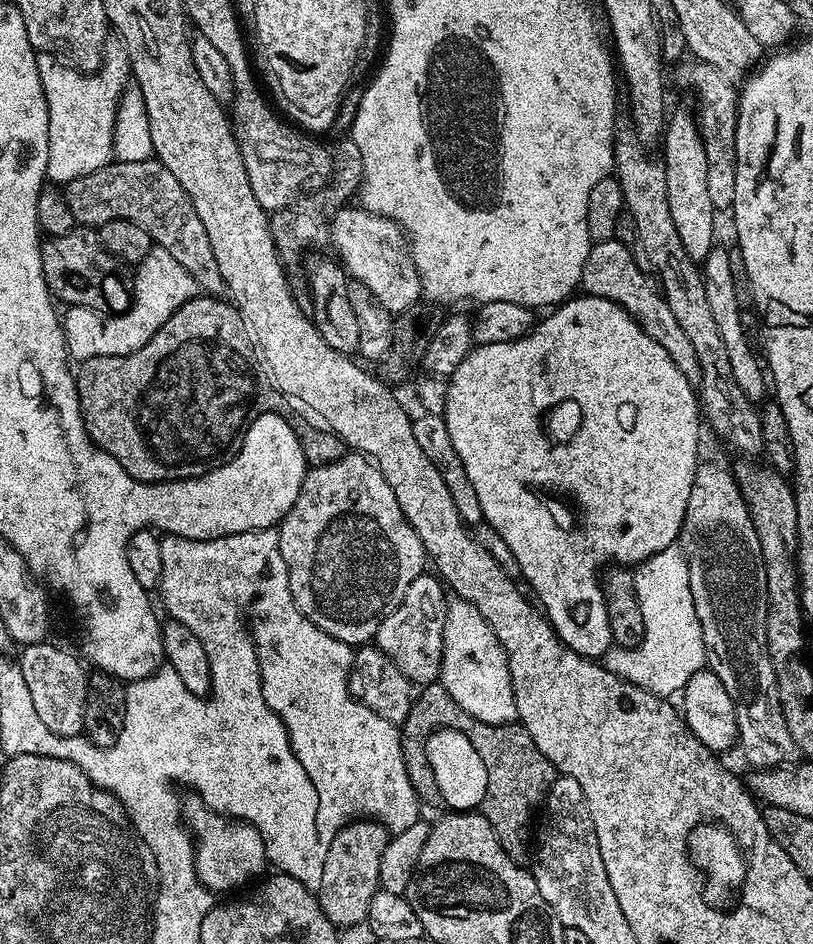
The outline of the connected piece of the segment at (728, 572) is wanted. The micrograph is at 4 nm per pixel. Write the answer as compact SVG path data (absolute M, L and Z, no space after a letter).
M701 463L694 474L694 486L690 490L690 502L686 502L686 518L678 537L678 547L684 553L690 578L690 594L694 594L694 610L702 626L704 654L707 667L726 686L726 694L734 702L734 714L738 722L738 748L744 751L753 769L788 766L797 759L794 738L782 718L778 702L778 686L774 678L774 666L770 666L770 654L766 642L766 570L762 562L762 546L758 546L758 534L754 530L752 515L740 493L736 477L720 464Z

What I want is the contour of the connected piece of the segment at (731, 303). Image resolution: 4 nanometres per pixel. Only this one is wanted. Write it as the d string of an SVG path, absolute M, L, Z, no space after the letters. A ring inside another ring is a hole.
M720 246L713 247L711 254L702 261L702 275L706 286L706 298L710 301L714 322L718 325L718 334L722 334L722 342L726 342L726 354L730 357L730 366L734 373L734 382L738 382L742 394L753 402L765 399L764 391L769 391L770 384L766 379L765 369L762 367L761 357L752 349L748 341L748 332L744 329L745 313L740 311L735 294L736 279L731 274L734 260L728 257L728 252ZM761 368L761 369L760 369ZM765 380L765 381L764 381Z

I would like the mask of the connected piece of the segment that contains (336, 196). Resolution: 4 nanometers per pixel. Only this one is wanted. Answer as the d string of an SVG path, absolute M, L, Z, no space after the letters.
M344 138L344 141L337 146L336 152L331 153L332 171L330 181L332 180L332 193L328 196L328 204L322 197L305 195L295 202L283 208L281 212L273 212L270 216L272 226L272 237L276 243L276 253L280 256L280 263L285 269L293 270L305 259L304 251L308 247L316 248L320 243L327 241L330 236L330 217L345 207L348 200L357 195L360 183L364 180L364 163L362 162L362 150L352 139Z

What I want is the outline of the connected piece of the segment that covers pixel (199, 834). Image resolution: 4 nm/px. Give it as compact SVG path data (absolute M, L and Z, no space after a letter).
M199 798L191 799L183 801L182 816L194 837L196 876L204 883L204 887L213 894L219 894L219 892L228 892L231 888L243 889L257 878L263 877L264 868L267 869L269 863L260 831L252 824L213 812Z

